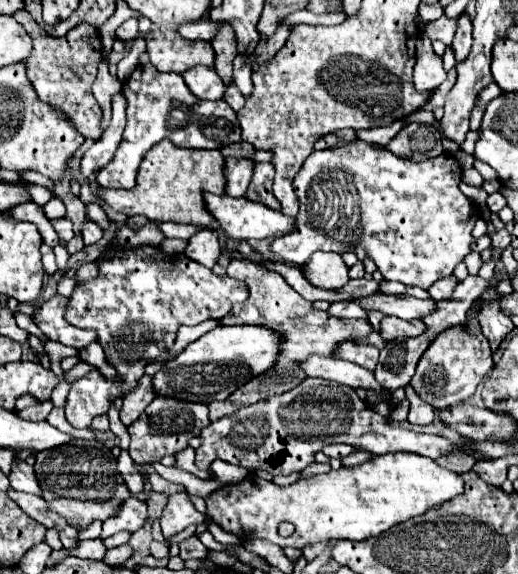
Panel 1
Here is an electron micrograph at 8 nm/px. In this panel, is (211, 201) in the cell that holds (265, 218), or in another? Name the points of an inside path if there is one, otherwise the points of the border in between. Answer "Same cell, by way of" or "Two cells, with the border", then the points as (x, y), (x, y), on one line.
Same cell, by way of (244, 213)

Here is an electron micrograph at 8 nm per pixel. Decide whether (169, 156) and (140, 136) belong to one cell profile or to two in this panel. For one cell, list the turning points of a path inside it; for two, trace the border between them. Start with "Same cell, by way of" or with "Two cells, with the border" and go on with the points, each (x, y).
Two cells, with the border (136, 181), (140, 164), (145, 155), (151, 150), (151, 147), (156, 146), (163, 139), (169, 139), (177, 147), (208, 150)

